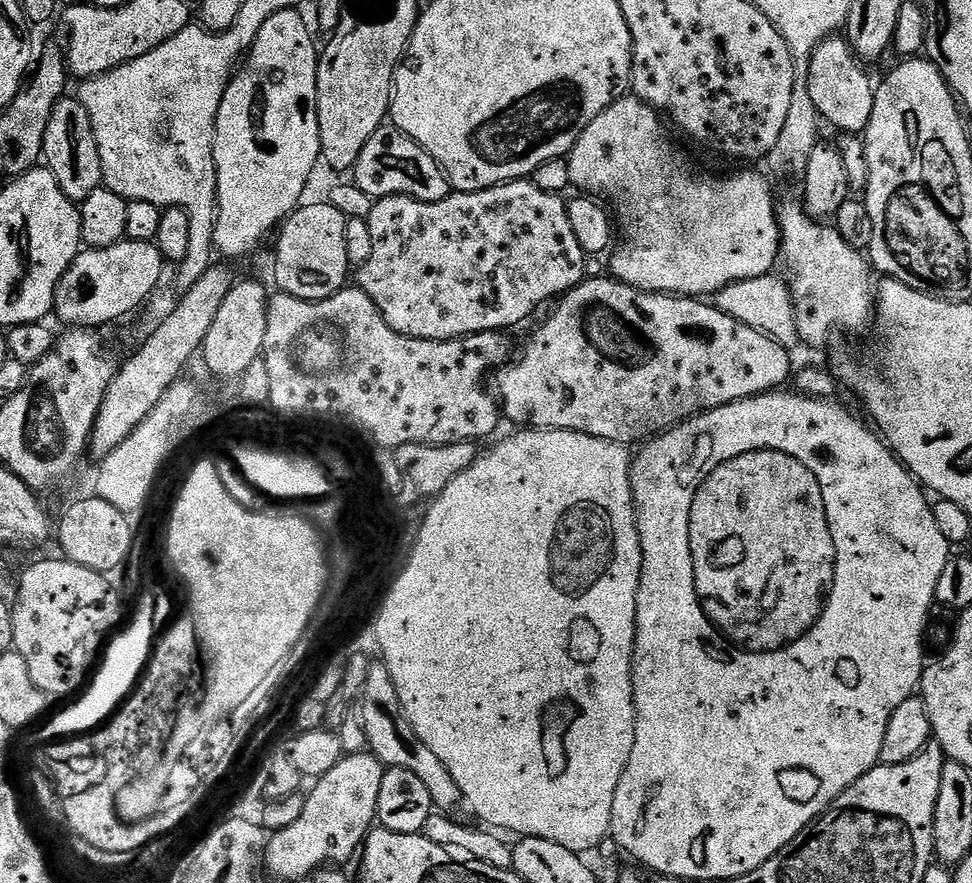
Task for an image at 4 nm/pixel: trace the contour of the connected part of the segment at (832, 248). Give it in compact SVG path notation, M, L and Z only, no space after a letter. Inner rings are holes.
M799 199L779 201L776 220L780 223L779 267L792 295L798 334L803 343L820 348L831 332L864 332L873 327L876 292L873 269L860 252L828 222L815 220Z

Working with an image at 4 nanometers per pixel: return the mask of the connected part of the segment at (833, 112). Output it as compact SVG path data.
M847 39L823 40L808 60L806 87L821 121L833 124L840 134L863 134L868 129L870 114L874 114L876 90L874 80L868 77L865 65L852 53Z

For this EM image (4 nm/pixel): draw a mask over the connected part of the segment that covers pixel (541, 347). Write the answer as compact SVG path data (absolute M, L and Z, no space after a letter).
M585 278L583 282L559 297L556 309L544 320L544 325L524 344L524 349L511 362L503 365L495 373L495 395L502 409L503 415L508 416L516 426L531 425L536 430L555 430L558 432L581 432L594 438L609 440L615 444L632 446L635 440L647 442L661 432L675 428L682 421L698 416L701 412L709 412L718 406L726 406L730 402L745 400L751 396L761 396L764 392L774 392L785 387L793 375L792 360L788 357L789 349L779 344L774 338L738 322L732 316L727 316L719 308L700 298L686 296L668 296L665 292L643 292L637 288L626 286L621 280L605 278L605 280L592 280Z

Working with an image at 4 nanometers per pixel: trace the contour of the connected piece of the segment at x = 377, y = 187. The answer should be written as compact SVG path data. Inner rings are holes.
M381 126L370 142L362 146L354 175L354 183L373 198L409 196L422 202L442 202L442 198L450 195L448 175L440 169L435 158L395 126Z

